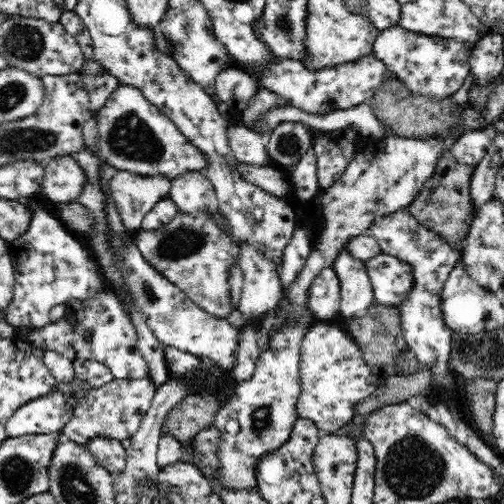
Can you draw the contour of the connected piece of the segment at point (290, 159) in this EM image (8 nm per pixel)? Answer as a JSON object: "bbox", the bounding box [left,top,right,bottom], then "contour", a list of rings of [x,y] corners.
{"bbox":[266,121,313,169],"contour":[[[284,121],[266,138],[267,153],[273,164],[291,169],[300,162],[304,152],[313,148],[312,128],[304,123]]]}

